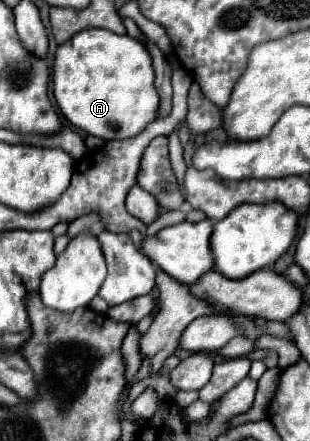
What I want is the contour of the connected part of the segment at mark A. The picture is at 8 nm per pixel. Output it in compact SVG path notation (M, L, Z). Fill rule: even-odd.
M85 29L59 45L53 65L53 95L67 121L101 139L131 139L157 119L159 95L145 45L107 29Z

